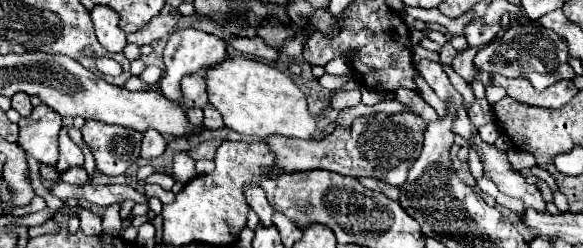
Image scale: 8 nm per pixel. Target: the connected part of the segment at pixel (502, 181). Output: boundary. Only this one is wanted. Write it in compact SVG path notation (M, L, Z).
M478 134L470 140L470 148L478 152L480 162L484 166L484 176L490 178L498 190L506 196L522 198L526 206L532 206L536 210L546 210L546 202L536 186L526 184L526 178L520 176L508 162L506 152L500 152L494 144L486 144L480 140Z

